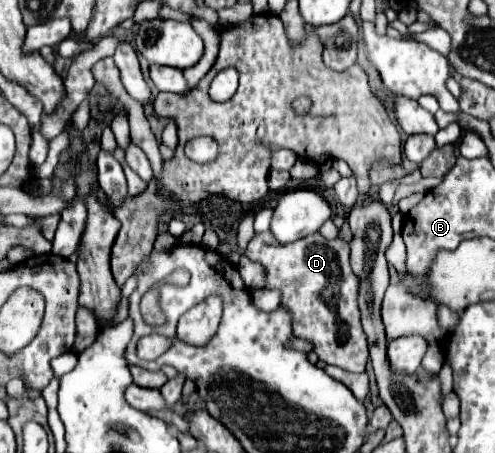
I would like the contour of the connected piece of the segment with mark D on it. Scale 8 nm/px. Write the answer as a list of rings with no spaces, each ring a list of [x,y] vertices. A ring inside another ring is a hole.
[[[271,231],[255,235],[249,245],[245,255],[251,261],[259,261],[267,269],[267,289],[279,289],[283,293],[281,305],[285,305],[293,313],[293,333],[301,339],[307,339],[313,343],[313,351],[319,355],[321,361],[327,365],[337,365],[345,371],[353,373],[363,373],[369,357],[367,349],[367,337],[363,335],[363,327],[359,321],[359,309],[357,309],[357,283],[355,283],[355,273],[351,271],[349,265],[349,243],[343,239],[333,239],[327,241],[319,233],[307,235],[295,243],[275,243]]]

